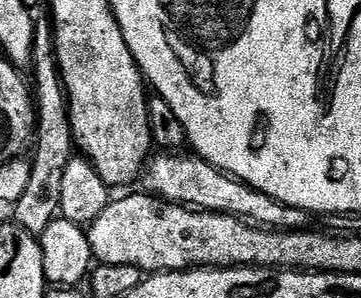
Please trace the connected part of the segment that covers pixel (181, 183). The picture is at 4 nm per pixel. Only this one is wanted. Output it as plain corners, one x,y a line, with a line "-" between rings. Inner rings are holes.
158,154
147,163
141,177
149,195
169,200
172,204
185,204
199,212
219,212
247,221
260,228
273,228
283,232
301,232
311,227
311,213
284,206
276,202
276,198
268,198
260,190
248,186
242,180
236,180
227,172
221,172
207,160
197,154
178,156
182,154
-
162,155
162,156
158,156

